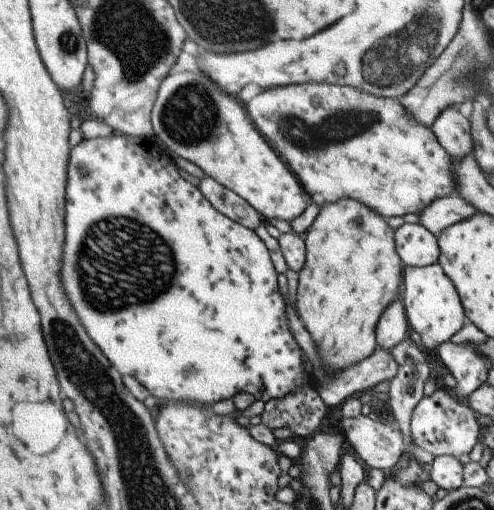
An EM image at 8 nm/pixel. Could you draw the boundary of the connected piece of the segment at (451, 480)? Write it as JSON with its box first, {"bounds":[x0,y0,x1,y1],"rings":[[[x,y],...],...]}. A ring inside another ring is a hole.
{"bounds":[428,456,463,492],"rings":[[[433,456],[428,469],[429,479],[438,489],[442,488],[449,492],[463,485],[463,465],[454,456]]]}

